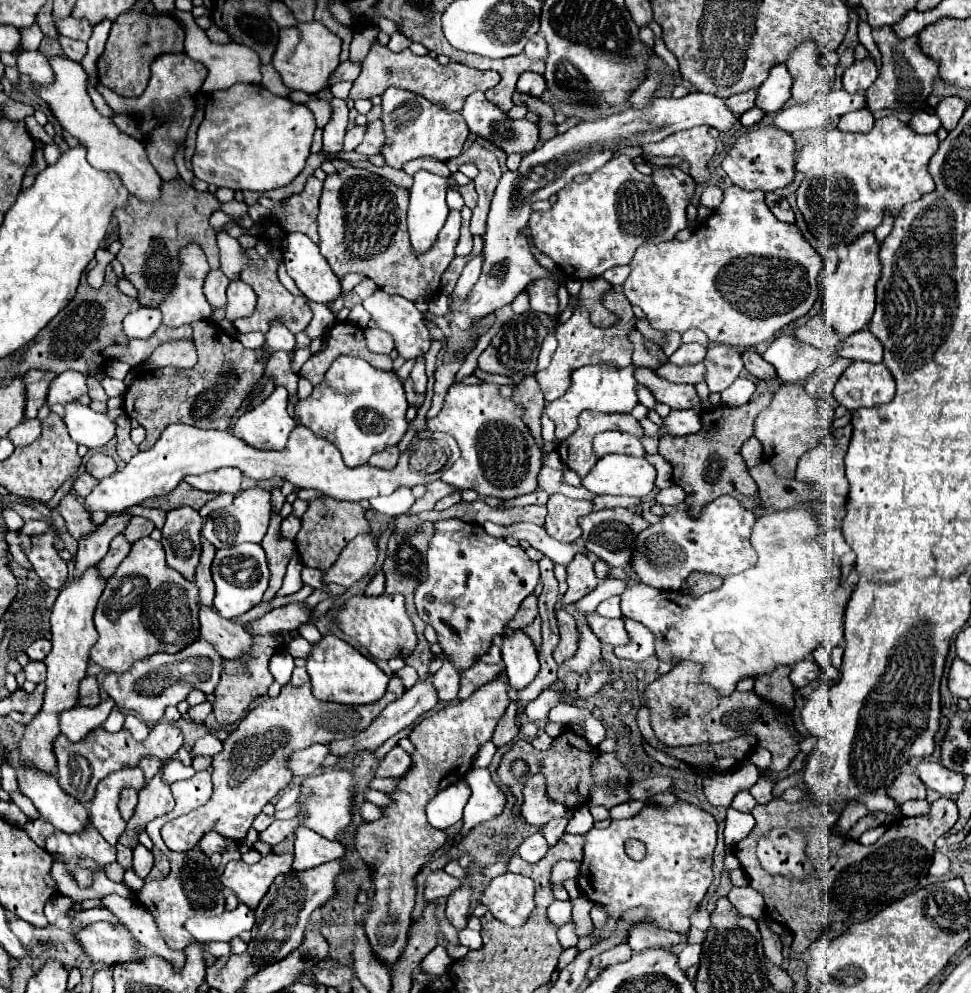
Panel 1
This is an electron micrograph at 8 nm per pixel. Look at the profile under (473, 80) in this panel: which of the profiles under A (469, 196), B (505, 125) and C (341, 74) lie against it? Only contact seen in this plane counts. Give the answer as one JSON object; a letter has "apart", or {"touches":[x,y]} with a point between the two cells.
{"A":"apart","B":{"touches":[469,95]},"C":{"touches":[360,72]}}

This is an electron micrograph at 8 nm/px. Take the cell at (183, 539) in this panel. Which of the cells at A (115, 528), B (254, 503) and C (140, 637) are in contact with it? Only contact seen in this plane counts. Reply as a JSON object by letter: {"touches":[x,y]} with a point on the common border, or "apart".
{"A":"apart","B":{"touches":[201,528]},"C":{"touches":[171,566]}}

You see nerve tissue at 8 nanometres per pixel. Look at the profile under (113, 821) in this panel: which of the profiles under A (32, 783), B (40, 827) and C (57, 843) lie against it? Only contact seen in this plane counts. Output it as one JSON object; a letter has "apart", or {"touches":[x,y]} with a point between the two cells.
{"A":{"touches":[88,814]},"B":"apart","C":{"touches":[101,834]}}

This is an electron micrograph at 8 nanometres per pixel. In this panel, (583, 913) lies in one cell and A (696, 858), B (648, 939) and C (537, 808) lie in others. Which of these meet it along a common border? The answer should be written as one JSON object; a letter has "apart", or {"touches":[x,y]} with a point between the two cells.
{"A":{"touches":[587,898]},"B":"apart","C":"apart"}

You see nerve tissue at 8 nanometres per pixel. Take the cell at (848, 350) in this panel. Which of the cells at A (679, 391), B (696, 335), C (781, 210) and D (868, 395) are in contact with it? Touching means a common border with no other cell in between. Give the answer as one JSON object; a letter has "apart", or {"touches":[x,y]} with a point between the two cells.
{"A":"apart","B":"apart","C":"apart","D":{"touches":[868,361]}}

